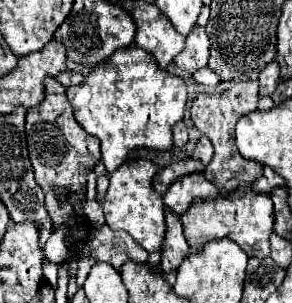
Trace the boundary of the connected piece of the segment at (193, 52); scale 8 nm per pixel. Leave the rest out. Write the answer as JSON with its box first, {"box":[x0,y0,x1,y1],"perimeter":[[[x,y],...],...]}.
{"box":[174,25,210,73],"perimeter":[[[194,25],[192,31],[186,35],[186,47],[174,57],[174,63],[184,71],[194,73],[196,69],[208,63],[208,57],[210,57],[210,39],[204,27]]]}

